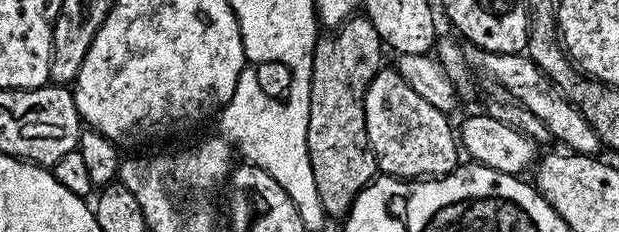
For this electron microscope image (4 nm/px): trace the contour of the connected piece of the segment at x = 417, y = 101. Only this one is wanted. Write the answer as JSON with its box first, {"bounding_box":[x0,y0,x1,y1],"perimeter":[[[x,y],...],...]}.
{"bounding_box":[364,66,462,180],"perimeter":[[[384,66],[376,73],[364,95],[364,113],[366,114],[366,134],[376,159],[376,167],[385,176],[395,176],[398,180],[422,180],[449,176],[462,160],[458,147],[458,136],[449,117],[442,110],[430,106],[422,94],[410,90],[410,82],[402,78],[395,67]]]}

